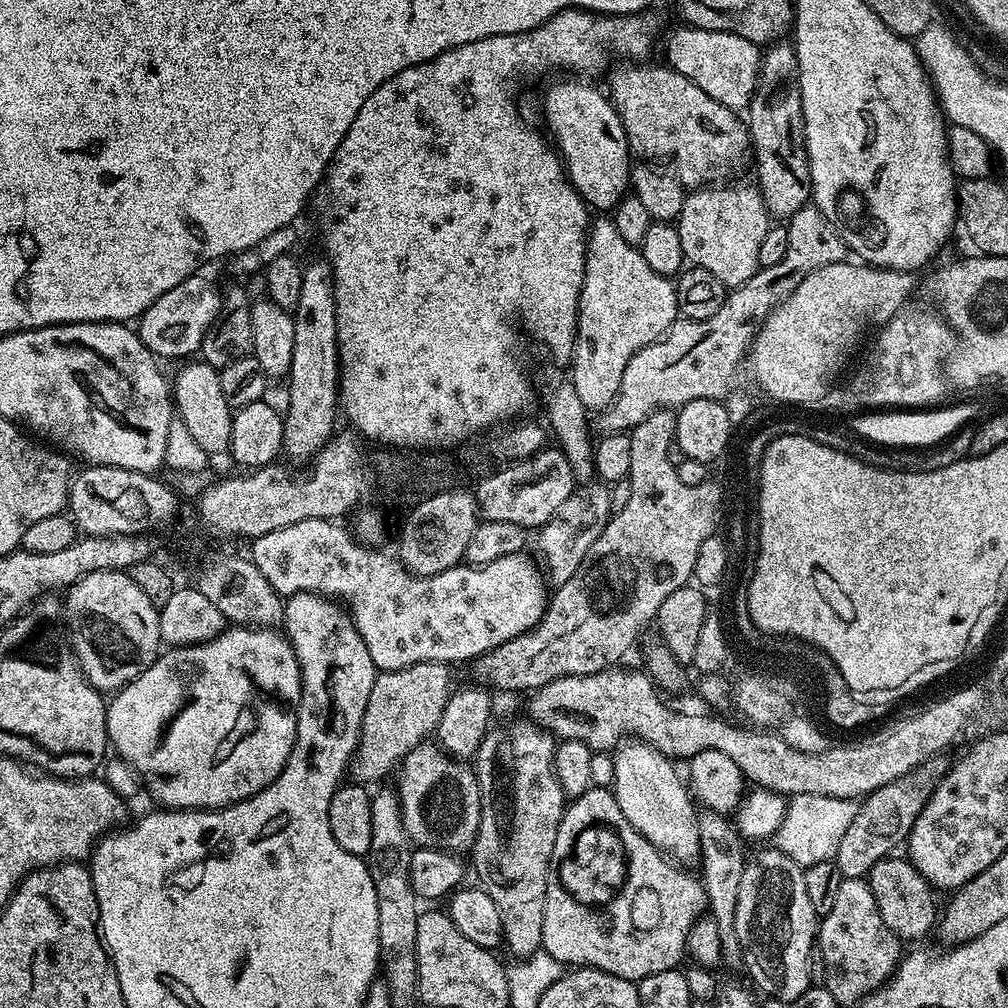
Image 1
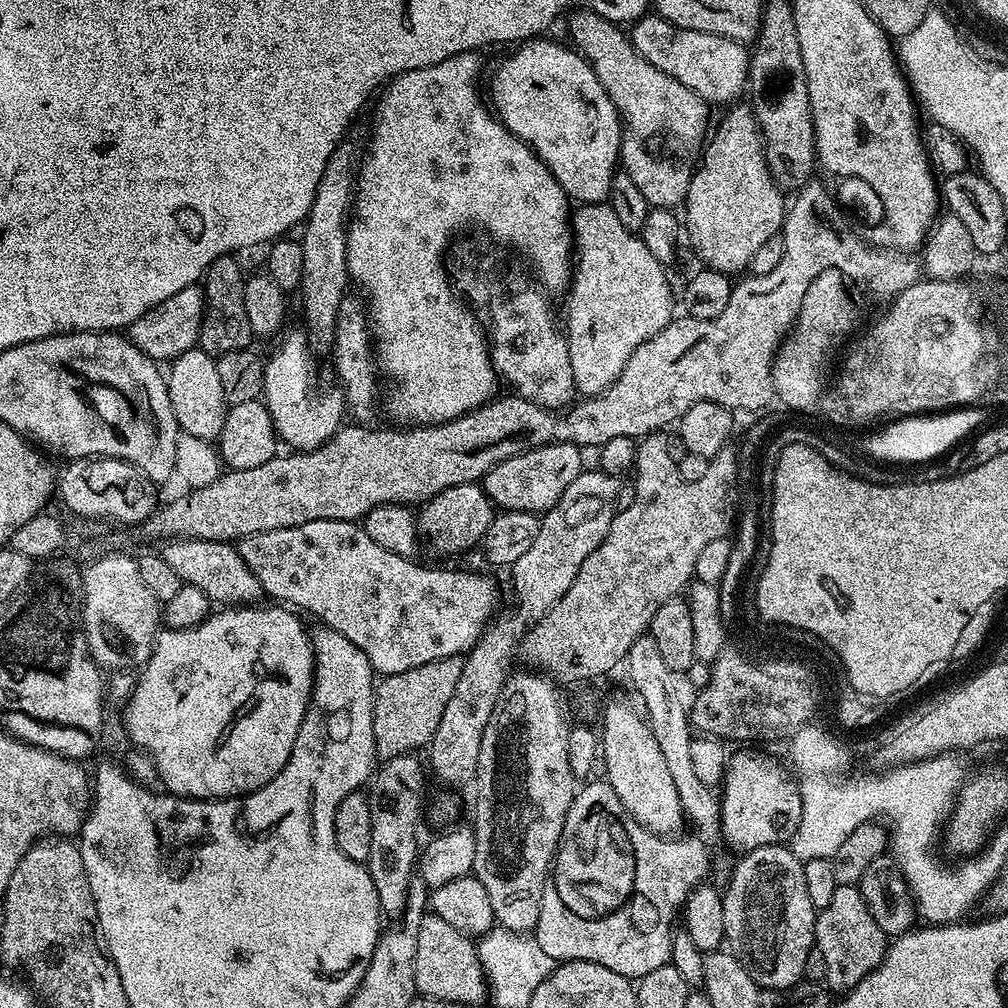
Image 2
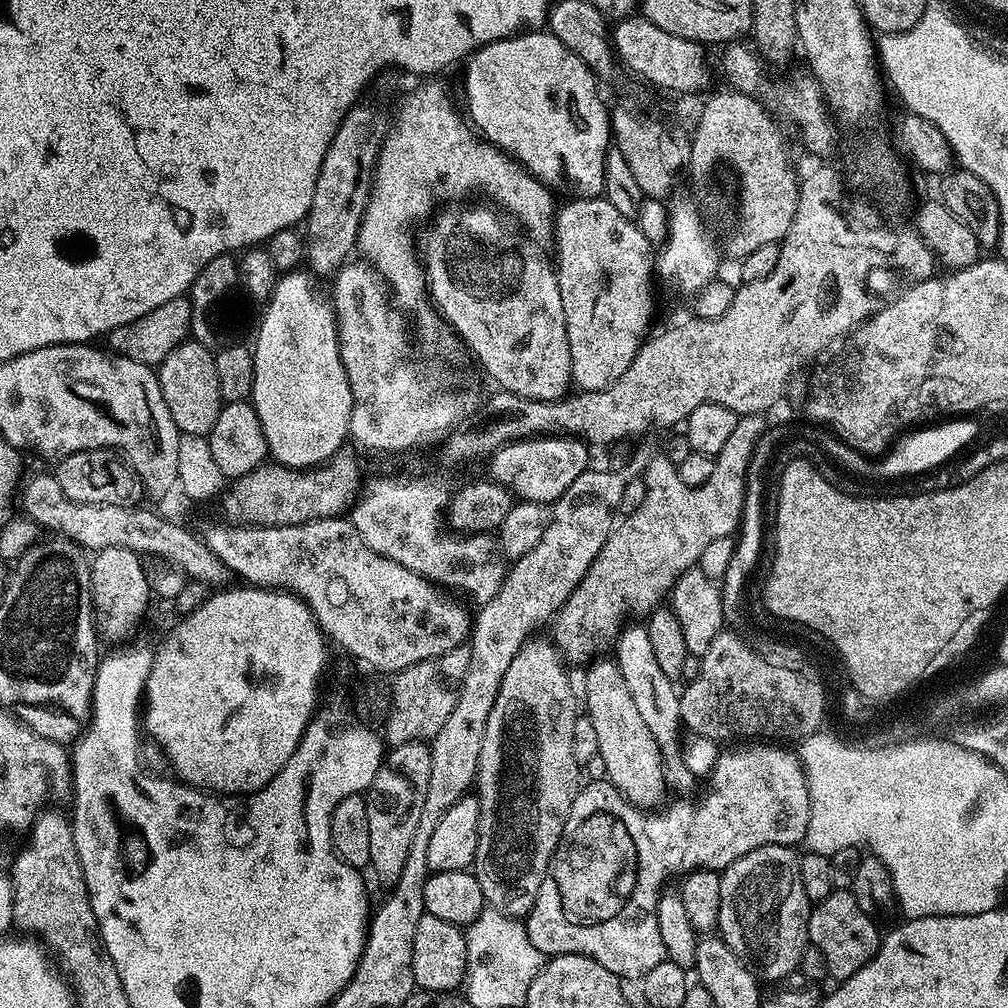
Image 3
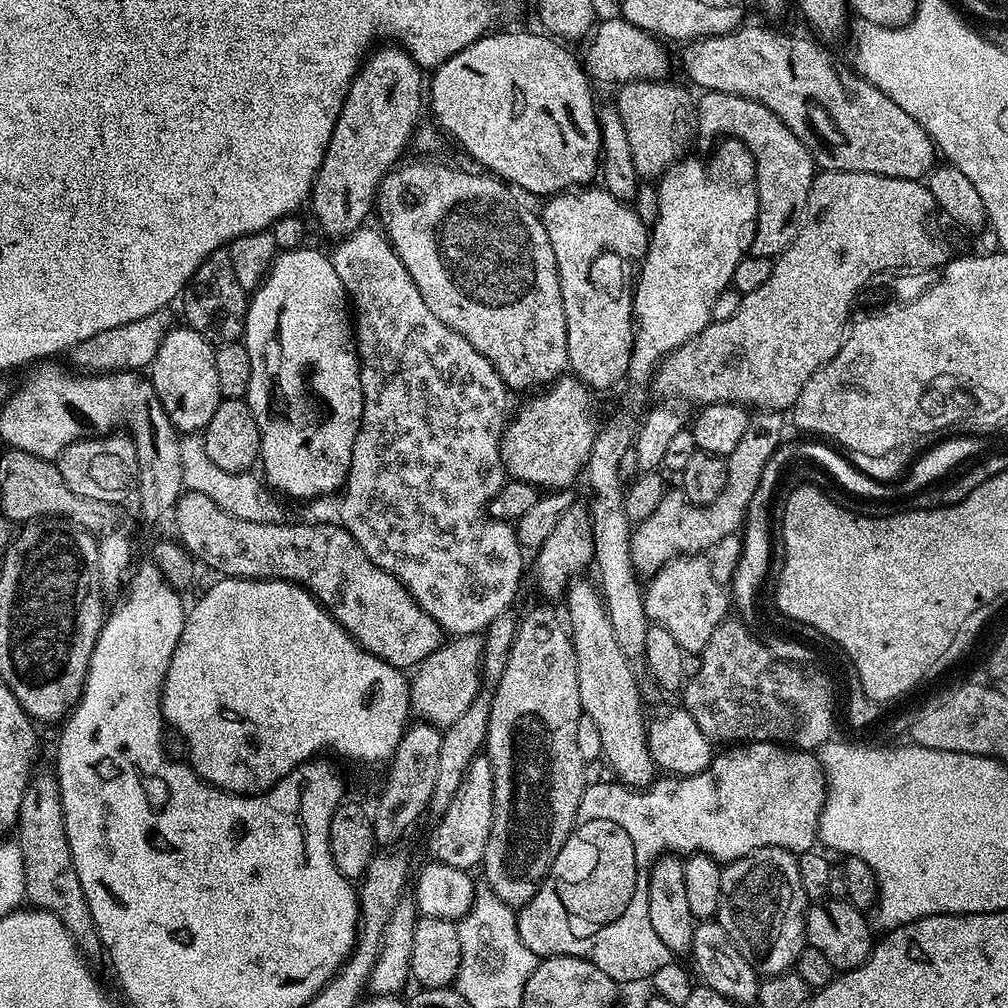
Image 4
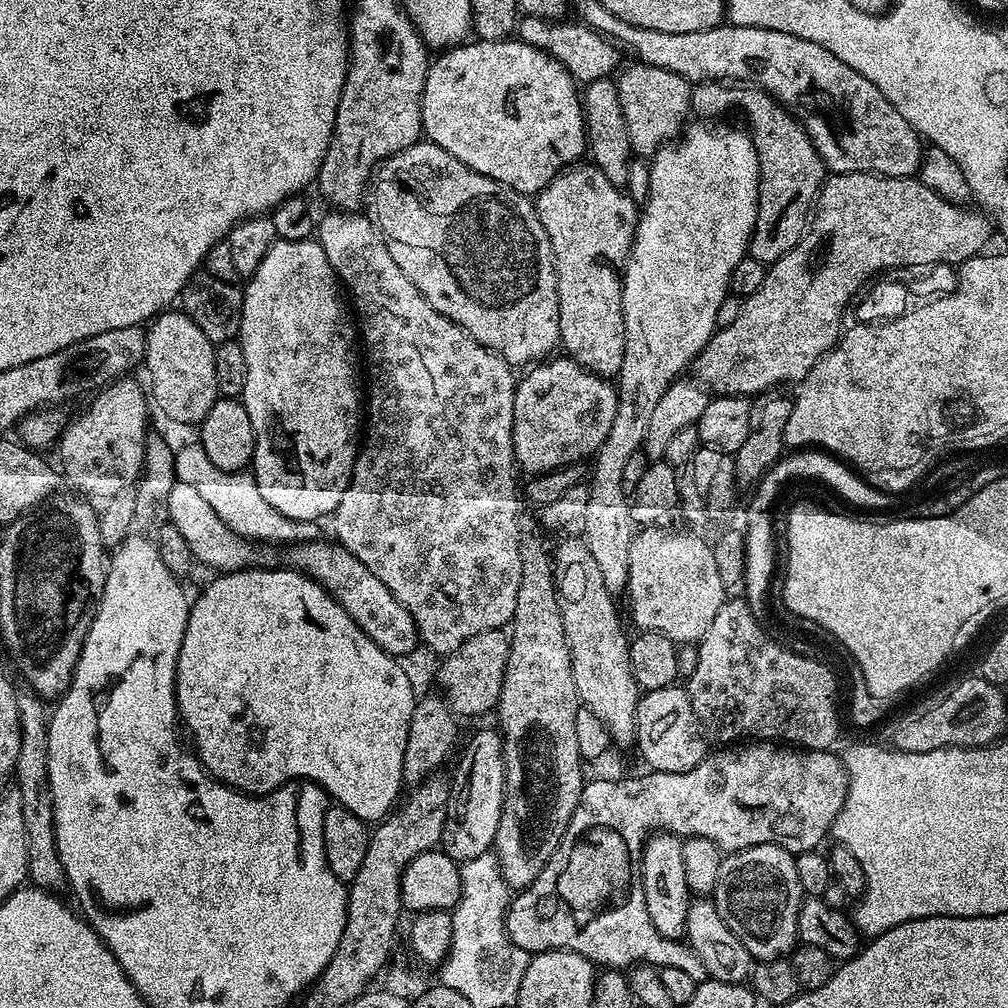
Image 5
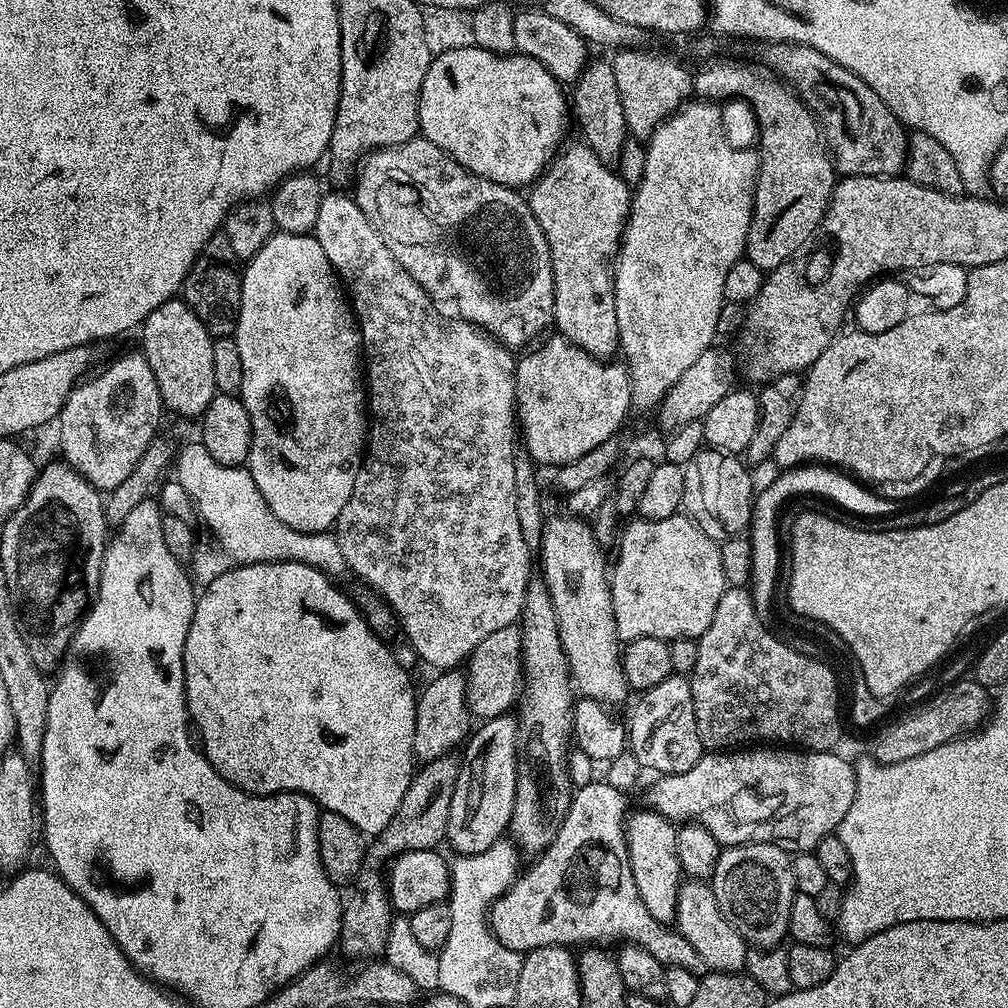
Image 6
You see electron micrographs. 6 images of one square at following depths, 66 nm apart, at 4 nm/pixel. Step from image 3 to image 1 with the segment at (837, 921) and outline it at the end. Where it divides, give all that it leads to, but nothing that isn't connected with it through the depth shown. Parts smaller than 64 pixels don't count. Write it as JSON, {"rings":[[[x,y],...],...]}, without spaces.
{"rings":[[[858,877],[841,879],[834,907],[830,909],[830,914],[826,914],[819,921],[818,947],[824,959],[823,987],[828,988],[830,994],[834,994],[836,1003],[840,1006],[859,1005],[871,992],[883,988],[902,959],[902,941],[888,929],[886,922],[882,922],[882,914],[878,914],[878,902],[874,902],[874,894],[867,879]]]}

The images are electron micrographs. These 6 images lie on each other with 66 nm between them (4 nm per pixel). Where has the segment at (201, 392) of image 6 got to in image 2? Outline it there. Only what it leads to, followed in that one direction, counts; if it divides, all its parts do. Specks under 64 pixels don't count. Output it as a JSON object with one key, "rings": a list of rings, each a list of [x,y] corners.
{"rings":[[[197,346],[177,356],[171,361],[169,368],[172,369],[167,369],[166,379],[170,406],[174,410],[179,431],[185,436],[193,436],[199,440],[215,441],[230,407],[222,394],[216,357],[206,354]]]}

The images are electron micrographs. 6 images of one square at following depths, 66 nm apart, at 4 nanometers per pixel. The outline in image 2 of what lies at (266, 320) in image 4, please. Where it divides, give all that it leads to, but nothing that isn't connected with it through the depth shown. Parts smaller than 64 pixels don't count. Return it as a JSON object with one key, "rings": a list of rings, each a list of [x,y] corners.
{"rings":[[[285,331],[279,337],[276,349],[272,353],[267,353],[264,362],[264,390],[262,399],[264,405],[268,407],[270,418],[276,427],[276,435],[281,441],[289,444],[289,449],[297,452],[313,452],[318,446],[322,446],[332,437],[337,430],[345,423],[346,405],[344,403],[344,394],[339,387],[323,388],[320,380],[316,377],[316,364],[312,361],[314,355],[310,347],[307,335],[303,331],[288,332]]]}

